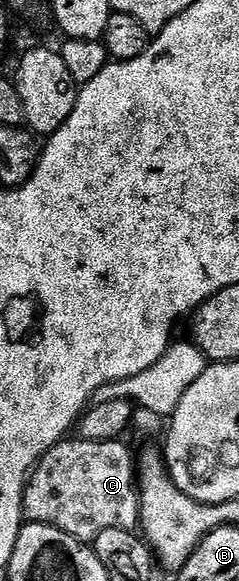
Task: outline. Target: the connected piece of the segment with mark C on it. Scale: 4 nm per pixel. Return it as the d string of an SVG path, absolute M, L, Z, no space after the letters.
M66 439L48 449L25 484L24 520L50 525L82 543L92 543L103 531L136 530L141 523L137 461L123 442Z

